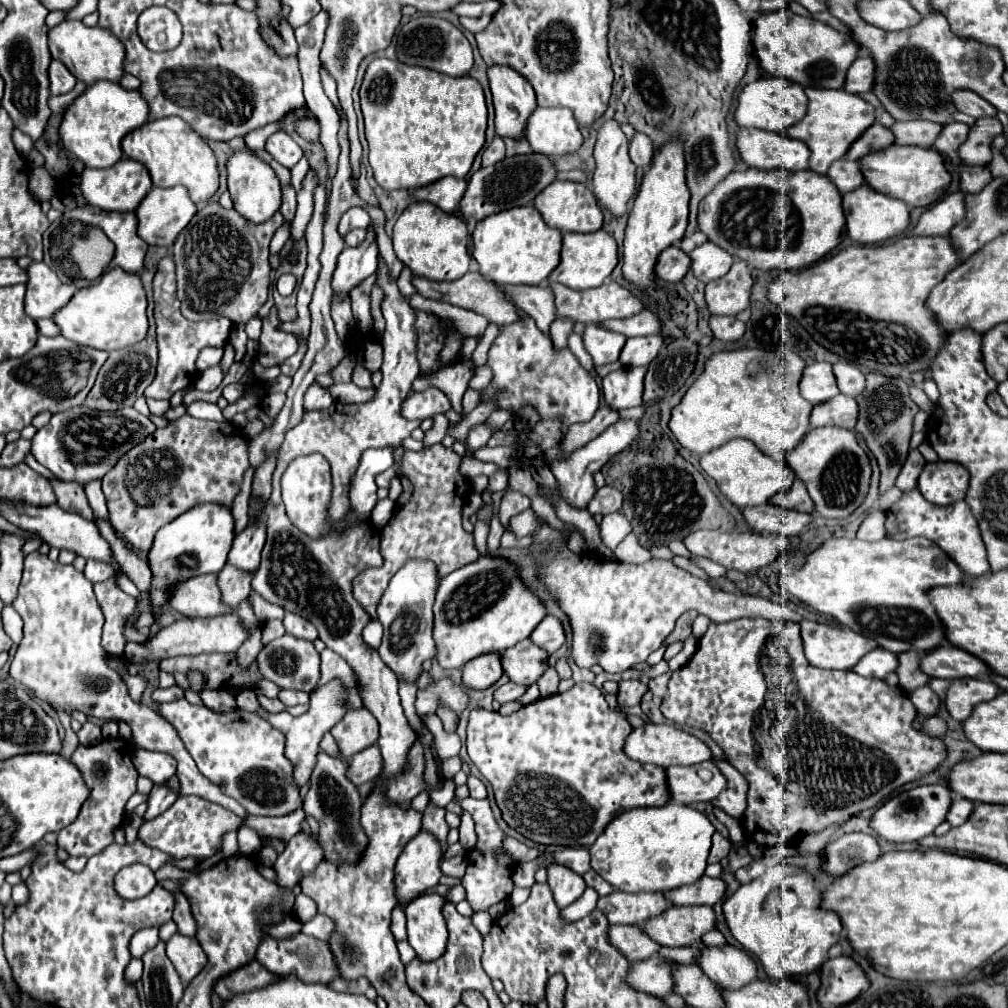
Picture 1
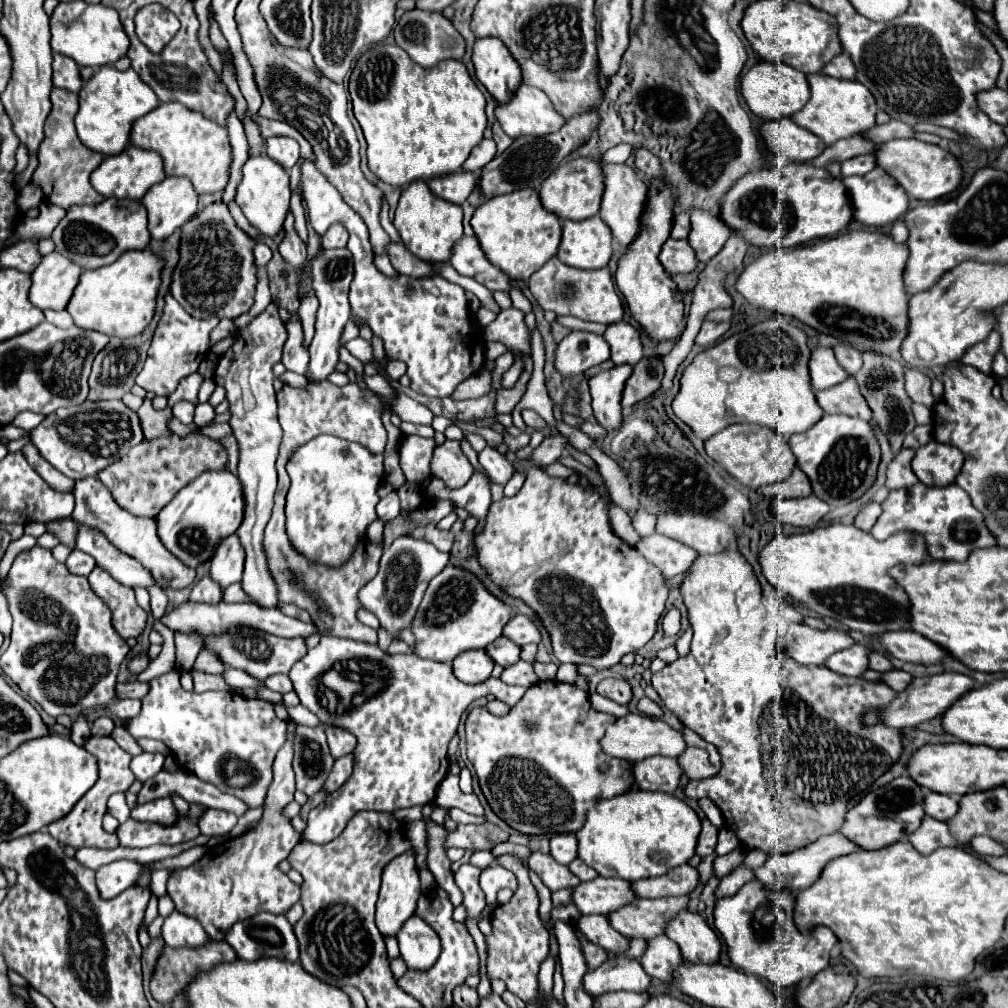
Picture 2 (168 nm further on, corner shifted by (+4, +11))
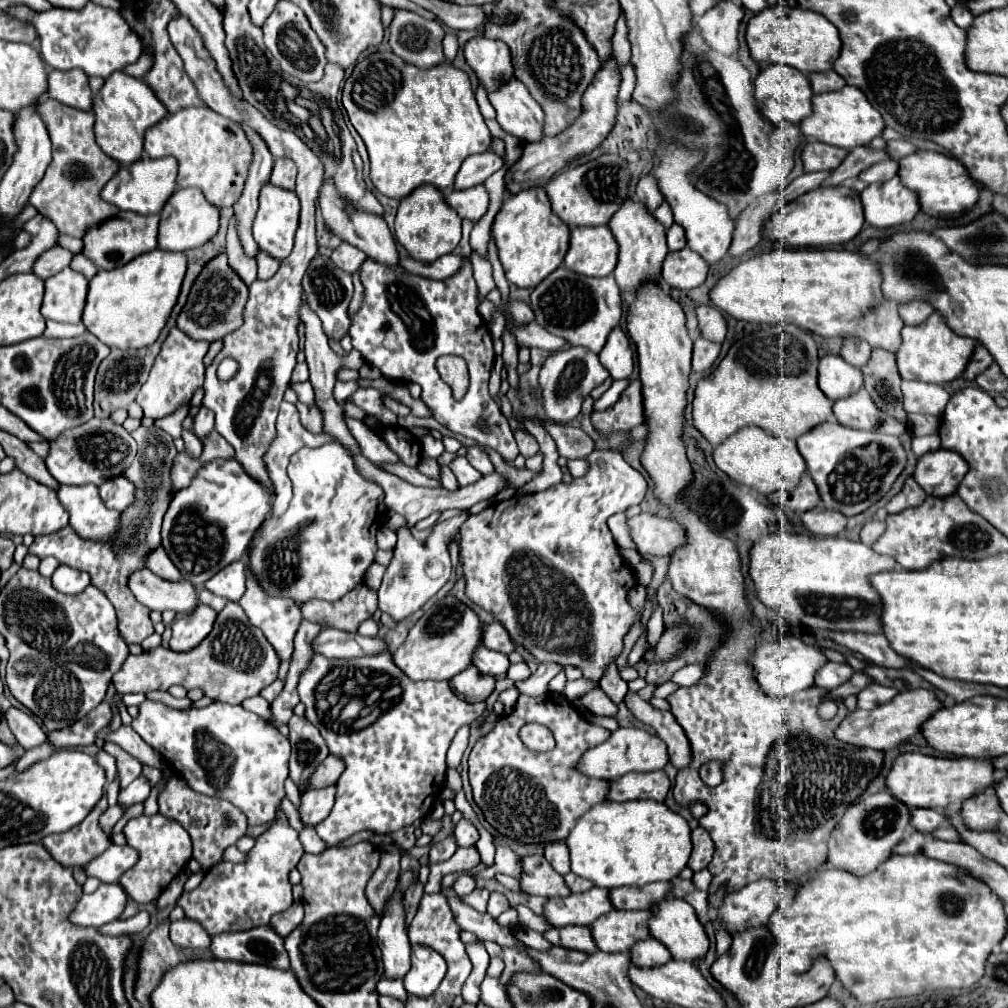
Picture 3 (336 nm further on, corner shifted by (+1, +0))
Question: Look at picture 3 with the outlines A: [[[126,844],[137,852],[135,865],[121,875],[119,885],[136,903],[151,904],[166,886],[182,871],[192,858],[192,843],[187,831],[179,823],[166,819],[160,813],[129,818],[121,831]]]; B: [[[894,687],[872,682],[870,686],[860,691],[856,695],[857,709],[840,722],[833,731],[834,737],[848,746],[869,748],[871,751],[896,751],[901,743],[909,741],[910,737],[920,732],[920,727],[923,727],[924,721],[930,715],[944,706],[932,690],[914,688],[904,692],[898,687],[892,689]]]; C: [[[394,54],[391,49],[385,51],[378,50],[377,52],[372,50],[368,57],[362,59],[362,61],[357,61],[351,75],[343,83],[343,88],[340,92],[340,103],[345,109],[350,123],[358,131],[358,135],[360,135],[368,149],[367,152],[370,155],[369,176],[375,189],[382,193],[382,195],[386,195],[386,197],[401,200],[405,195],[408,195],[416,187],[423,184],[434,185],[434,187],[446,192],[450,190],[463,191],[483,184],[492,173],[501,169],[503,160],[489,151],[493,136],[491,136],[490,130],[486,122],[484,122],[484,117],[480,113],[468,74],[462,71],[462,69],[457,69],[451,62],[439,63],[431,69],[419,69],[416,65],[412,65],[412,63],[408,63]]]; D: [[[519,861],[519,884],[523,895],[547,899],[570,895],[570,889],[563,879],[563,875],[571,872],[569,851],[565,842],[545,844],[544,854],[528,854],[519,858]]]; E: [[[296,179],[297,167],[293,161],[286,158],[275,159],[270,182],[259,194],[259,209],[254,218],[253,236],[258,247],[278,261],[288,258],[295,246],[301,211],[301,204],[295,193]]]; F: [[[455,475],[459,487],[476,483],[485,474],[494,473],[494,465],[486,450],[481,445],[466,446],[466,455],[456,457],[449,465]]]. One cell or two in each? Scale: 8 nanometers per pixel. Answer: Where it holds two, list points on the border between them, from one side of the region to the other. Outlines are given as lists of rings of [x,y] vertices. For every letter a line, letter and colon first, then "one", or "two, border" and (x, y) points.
A: one
B: two, border (900, 691), (891, 699), (871, 709), (857, 708)
C: two, border (489, 151), (468, 156), (455, 172), (450, 189)
D: two, border (543, 854), (545, 860), (562, 875)
E: two, border (268, 182), (281, 187), (294, 191)
F: two, border (465, 455), (465, 458), (483, 475)

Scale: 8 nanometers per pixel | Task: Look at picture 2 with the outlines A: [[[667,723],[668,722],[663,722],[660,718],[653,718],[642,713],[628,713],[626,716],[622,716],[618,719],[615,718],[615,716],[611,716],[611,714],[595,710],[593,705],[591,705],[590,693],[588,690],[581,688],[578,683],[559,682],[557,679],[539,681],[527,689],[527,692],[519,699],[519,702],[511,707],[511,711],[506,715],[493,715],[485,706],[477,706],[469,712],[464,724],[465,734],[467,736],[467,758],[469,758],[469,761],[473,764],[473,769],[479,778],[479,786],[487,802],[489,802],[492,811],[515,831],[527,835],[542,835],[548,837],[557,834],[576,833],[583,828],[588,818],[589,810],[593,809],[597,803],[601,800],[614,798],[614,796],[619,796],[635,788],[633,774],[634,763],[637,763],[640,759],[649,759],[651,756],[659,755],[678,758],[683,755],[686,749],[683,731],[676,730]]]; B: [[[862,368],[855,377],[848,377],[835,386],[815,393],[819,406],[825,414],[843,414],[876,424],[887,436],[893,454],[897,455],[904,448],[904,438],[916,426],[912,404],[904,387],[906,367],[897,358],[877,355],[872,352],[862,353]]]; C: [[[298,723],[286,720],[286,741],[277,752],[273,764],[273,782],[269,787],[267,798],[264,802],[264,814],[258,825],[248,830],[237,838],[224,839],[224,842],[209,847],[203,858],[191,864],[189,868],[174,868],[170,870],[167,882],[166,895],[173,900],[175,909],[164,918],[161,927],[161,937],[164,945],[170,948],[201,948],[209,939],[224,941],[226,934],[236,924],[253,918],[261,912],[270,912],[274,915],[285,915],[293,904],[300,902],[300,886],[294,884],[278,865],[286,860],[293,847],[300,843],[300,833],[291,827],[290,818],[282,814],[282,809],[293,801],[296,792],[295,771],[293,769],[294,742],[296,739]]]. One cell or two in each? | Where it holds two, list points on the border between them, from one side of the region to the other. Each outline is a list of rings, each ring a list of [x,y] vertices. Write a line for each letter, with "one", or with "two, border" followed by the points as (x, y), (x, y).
A: two, border (617, 718), (605, 731), (600, 746), (606, 754), (633, 763)
B: two, border (855, 377), (858, 389), (871, 413), (871, 421)
C: two, border (176, 910), (193, 917), (210, 938)

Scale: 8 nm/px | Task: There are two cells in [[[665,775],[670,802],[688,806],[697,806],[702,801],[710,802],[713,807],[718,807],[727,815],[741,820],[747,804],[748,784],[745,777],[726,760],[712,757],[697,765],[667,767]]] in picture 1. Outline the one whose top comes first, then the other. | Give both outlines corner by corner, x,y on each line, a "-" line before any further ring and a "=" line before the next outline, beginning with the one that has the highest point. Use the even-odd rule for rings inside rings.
712,757
711,760
713,764
716,764
717,770
721,771
721,774
725,776
726,786
725,790
721,791
716,799
712,799
710,803
712,803
713,807
723,810
727,815
741,820
747,804
747,781
726,760
721,761
721,759
715,759
715,757
=
711,759
697,765
667,767
665,775
670,802
681,805
711,802
726,786
725,776

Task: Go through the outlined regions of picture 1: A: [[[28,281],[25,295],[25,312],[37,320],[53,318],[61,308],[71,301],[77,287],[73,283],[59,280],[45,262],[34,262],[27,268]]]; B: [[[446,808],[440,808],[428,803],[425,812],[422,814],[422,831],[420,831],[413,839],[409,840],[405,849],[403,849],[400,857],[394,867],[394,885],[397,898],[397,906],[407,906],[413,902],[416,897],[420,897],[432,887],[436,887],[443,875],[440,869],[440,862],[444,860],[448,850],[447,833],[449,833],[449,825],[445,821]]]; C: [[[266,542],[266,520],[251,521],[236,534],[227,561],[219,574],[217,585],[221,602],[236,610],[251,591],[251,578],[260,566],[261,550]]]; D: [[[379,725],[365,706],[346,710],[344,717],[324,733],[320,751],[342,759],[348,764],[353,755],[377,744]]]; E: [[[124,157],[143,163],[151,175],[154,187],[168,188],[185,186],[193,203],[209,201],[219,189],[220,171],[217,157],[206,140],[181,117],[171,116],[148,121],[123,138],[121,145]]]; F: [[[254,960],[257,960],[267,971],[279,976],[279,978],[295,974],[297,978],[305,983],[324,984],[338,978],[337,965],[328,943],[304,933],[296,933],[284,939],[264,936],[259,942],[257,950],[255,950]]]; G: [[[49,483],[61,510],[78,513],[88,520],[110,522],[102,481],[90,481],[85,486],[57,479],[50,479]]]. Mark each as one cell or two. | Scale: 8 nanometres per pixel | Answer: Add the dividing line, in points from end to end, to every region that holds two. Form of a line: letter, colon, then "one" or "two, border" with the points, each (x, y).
A: one
B: two, border (422, 831), (426, 830), (440, 845), (440, 861)
C: two, border (226, 564), (240, 569), (253, 574)
D: two, border (330, 731), (337, 745), (338, 752), (347, 760)
E: one
F: one
G: two, border (84, 486), (85, 498), (94, 519)

